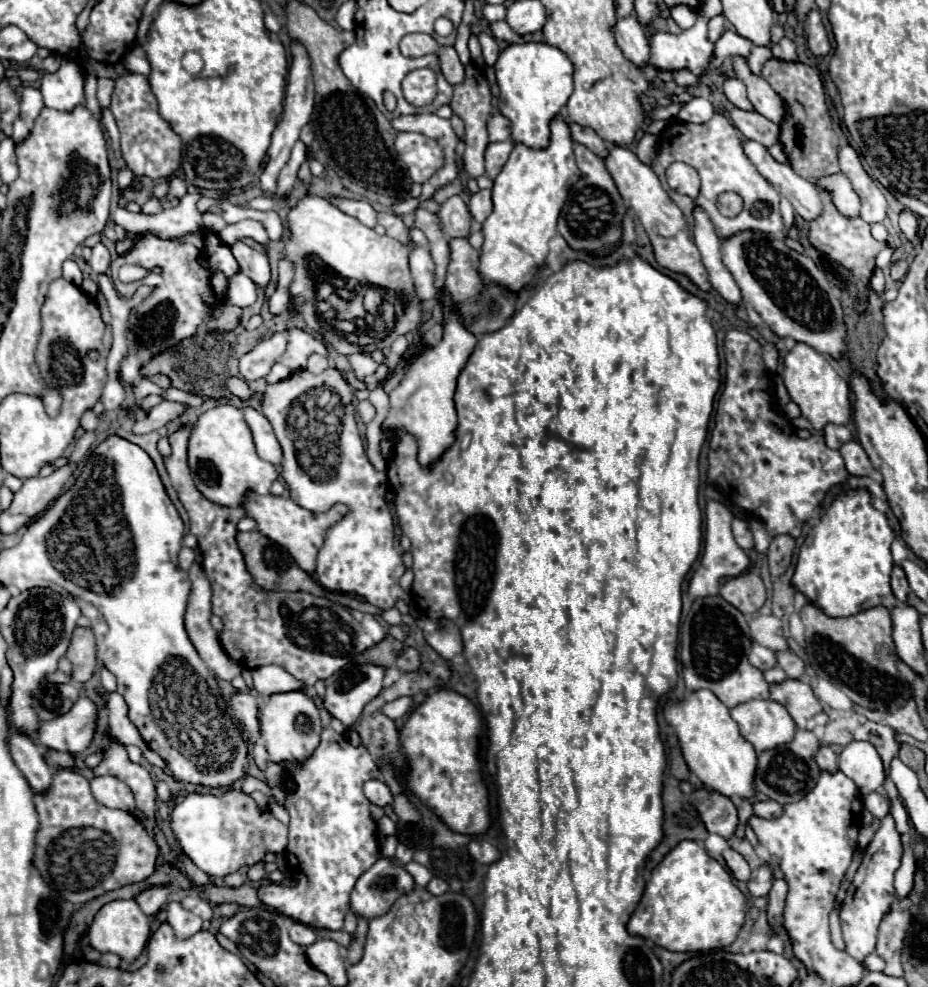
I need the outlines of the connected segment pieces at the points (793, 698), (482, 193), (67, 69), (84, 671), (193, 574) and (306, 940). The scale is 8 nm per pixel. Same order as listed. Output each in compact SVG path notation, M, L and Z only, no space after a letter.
M786 679L784 683L770 685L770 699L782 703L790 711L798 729L812 731L814 727L826 725L828 721L820 701L812 693L812 687L798 679Z
M480 189L478 193L474 193L470 197L470 205L468 205L472 217L482 223L490 213L492 213L492 197L490 197L490 191L488 189Z
M64 57L62 65L54 73L44 73L40 93L44 97L44 105L58 111L72 111L76 105L84 103L84 71L72 57Z
M76 627L66 657L74 665L72 679L86 683L92 677L92 631L88 627Z
M194 563L188 571L190 575L190 581L192 581L192 593L190 593L190 599L188 599L188 609L186 609L186 631L188 631L188 637L190 641L194 643L196 651L200 653L200 657L204 659L204 663L210 667L210 671L214 671L214 675L218 679L224 679L224 681L232 681L236 675L242 673L242 667L230 659L226 655L226 651L222 649L222 643L218 641L218 633L212 629L210 625L210 617L212 617L212 607L210 607L210 597L212 597L212 589L210 589L210 581L208 577L204 575L202 567L198 563Z
M296 921L296 923L290 927L290 939L292 939L294 943L302 945L302 947L308 947L308 945L312 945L312 943L316 941L316 931L314 931L312 927L302 925L302 923Z

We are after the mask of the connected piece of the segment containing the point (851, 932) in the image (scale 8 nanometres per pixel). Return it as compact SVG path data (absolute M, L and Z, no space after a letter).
M886 815L882 819L882 827L876 831L874 839L864 851L864 861L856 871L854 881L850 883L846 891L846 899L840 909L840 923L842 923L842 935L846 943L846 951L862 963L866 955L874 953L876 947L876 935L878 935L878 925L888 913L892 901L894 901L894 871L900 867L900 857L902 857L902 843L900 835L894 827L892 815Z

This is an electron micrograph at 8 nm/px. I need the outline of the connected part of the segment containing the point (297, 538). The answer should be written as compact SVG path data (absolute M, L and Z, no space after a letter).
M248 493L242 505L246 509L246 515L258 523L258 531L276 541L278 545L282 545L284 549L288 549L288 553L294 557L294 561L298 561L298 565L302 565L302 569L306 569L306 573L314 573L316 555L324 543L328 529L348 513L346 505L342 503L332 505L326 513L312 513L308 509L302 509L292 499L274 497L274 495L256 495L256 493Z

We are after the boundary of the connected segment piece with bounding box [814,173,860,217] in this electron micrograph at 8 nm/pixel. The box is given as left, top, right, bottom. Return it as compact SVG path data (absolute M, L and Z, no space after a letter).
M834 173L828 177L822 177L814 183L816 187L824 189L830 195L830 201L834 207L846 215L846 217L858 217L860 215L860 199L854 193L848 177L844 173Z

